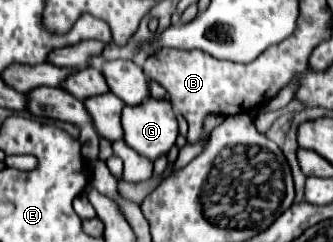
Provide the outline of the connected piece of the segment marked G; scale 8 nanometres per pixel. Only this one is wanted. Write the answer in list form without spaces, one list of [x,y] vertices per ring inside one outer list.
[[[147,96],[147,100],[143,100],[143,104],[139,106],[125,106],[121,114],[121,126],[125,142],[141,156],[151,160],[157,160],[161,154],[167,154],[177,138],[177,118],[167,98],[157,100],[153,96]]]

